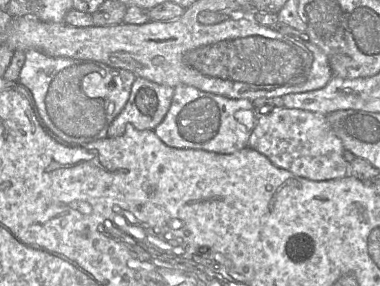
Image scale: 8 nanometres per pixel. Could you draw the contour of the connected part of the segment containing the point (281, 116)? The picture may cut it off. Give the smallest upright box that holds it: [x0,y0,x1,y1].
[247,107,349,181]

